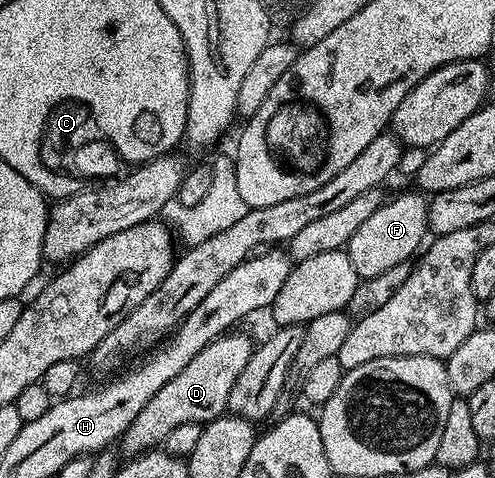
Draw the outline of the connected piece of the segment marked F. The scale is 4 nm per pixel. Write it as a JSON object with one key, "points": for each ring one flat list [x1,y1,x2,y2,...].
{"points":[[413,191,397,195,394,199,393,196,386,198,385,204,375,209,375,213,371,213,371,217,367,217,351,237,347,250,358,280,375,277,395,265,408,263,422,250,429,231,429,199]]}

